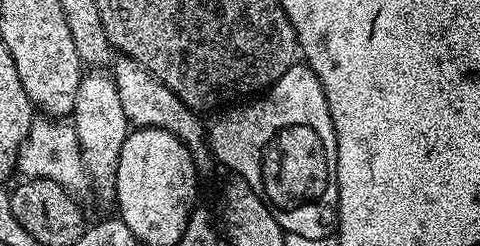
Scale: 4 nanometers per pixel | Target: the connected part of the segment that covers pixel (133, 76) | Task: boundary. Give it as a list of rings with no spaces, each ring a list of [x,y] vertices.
[[[117,56],[114,64],[111,66],[110,72],[112,80],[116,83],[118,99],[122,103],[122,111],[126,115],[129,126],[170,131],[190,150],[192,159],[196,162],[197,166],[204,167],[204,164],[210,161],[210,150],[206,140],[206,125],[205,122],[200,122],[201,114],[197,110],[189,109],[186,103],[182,103],[178,99],[178,95],[174,95],[174,91],[170,91],[170,87],[163,85],[153,73],[146,71],[146,67],[138,64],[133,57]]]

